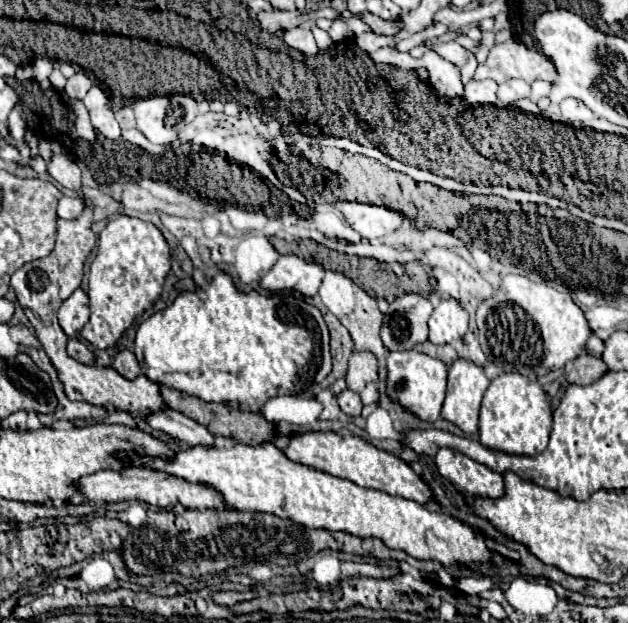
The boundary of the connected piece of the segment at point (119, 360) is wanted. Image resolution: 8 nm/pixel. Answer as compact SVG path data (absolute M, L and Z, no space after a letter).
M122 350L118 352L118 356L112 362L112 368L122 374L126 380L134 380L136 376L140 376L140 364L136 362L136 356L130 350Z

